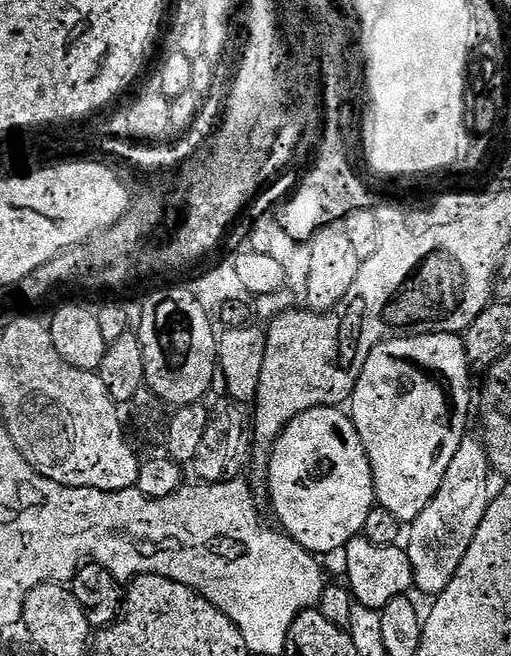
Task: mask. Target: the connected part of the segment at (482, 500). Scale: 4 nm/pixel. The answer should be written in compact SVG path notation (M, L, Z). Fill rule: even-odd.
M465 438L458 446L458 454L454 454L454 458L450 458L450 466L446 466L446 474L432 501L418 514L418 518L414 518L407 525L408 532L412 537L409 538L408 544L406 543L406 551L412 567L412 578L417 589L419 587L425 588L426 591L432 592L431 594L439 594L452 580L452 575L460 565L469 542L472 540L472 535L476 533L476 527L480 525L484 511L488 508L490 499L488 472L490 473L490 465L483 443L479 439Z

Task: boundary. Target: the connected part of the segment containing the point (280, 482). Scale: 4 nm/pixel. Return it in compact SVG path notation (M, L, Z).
M336 406L306 410L285 425L270 445L272 461L268 464L268 492L272 495L272 508L276 511L275 523L294 542L313 554L339 553L345 544L365 531L368 515L376 504L368 455L358 438L358 430L352 425L351 415L347 411L340 411L344 410Z

